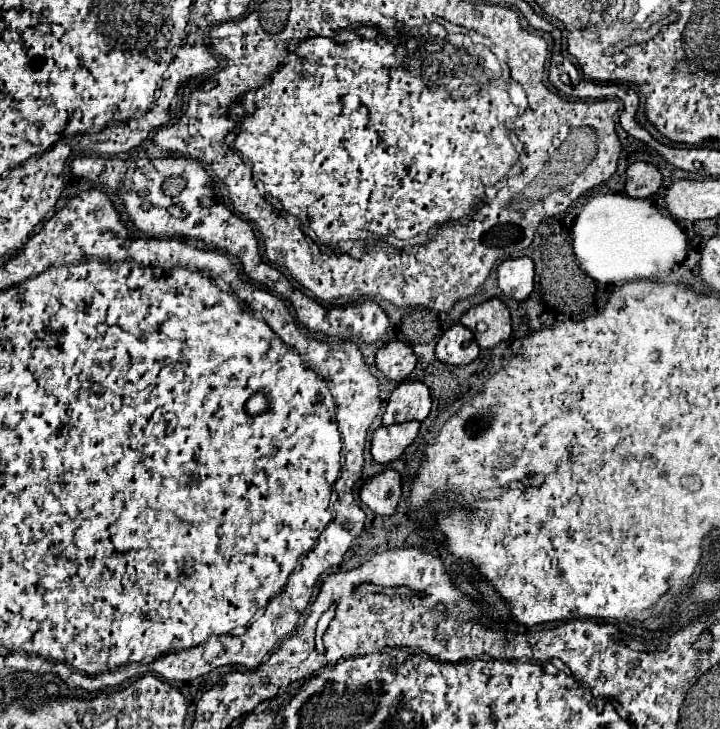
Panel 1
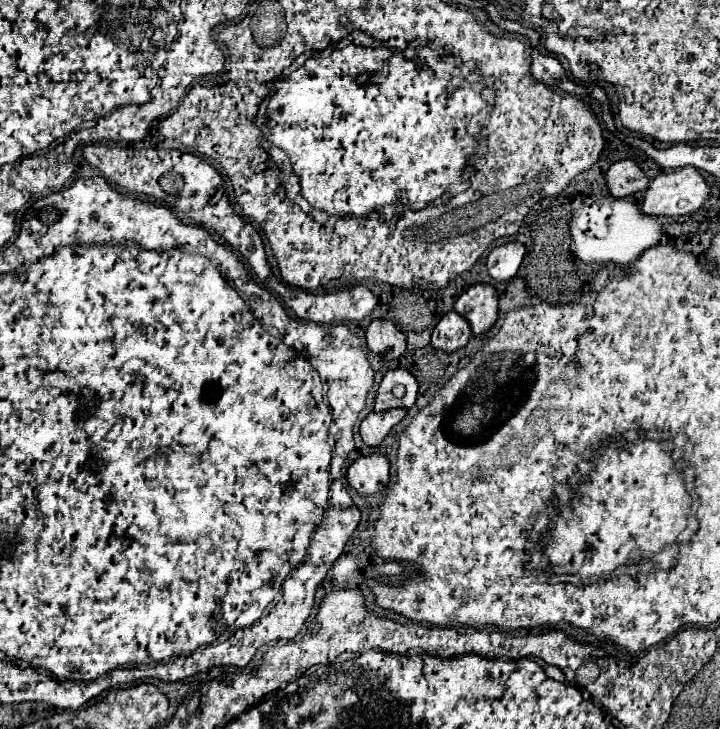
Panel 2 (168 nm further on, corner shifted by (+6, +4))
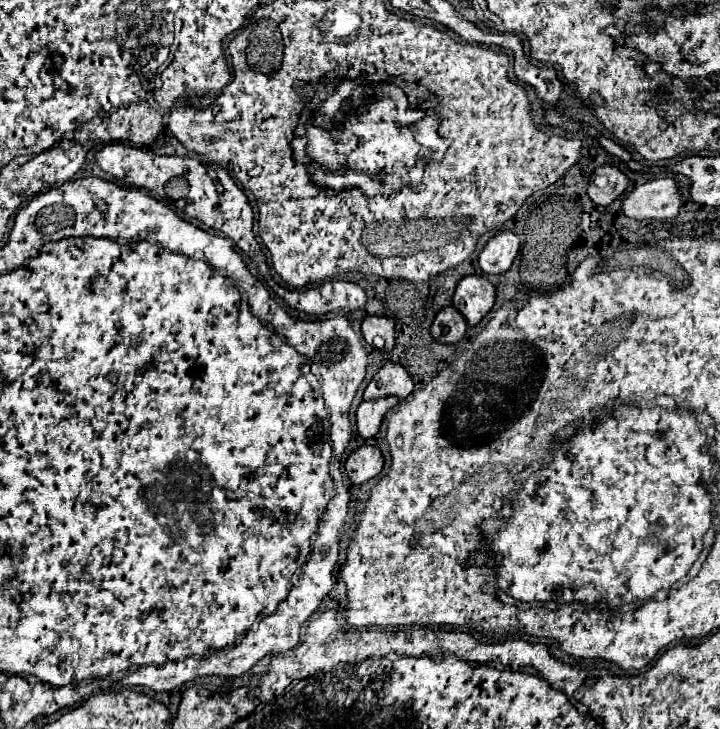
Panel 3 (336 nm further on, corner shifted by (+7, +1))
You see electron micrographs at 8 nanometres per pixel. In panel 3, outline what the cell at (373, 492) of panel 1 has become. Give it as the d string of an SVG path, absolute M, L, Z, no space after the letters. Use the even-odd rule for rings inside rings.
M363 444L355 452L349 454L345 462L347 474L353 484L363 484L371 478L375 478L383 470L383 456L377 446Z

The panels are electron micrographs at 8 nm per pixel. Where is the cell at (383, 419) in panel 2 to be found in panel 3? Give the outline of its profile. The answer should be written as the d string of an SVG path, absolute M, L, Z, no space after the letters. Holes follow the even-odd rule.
M395 396L379 398L379 400L363 400L357 408L357 430L361 438L373 438L379 430L379 424L387 410L391 410L399 400Z

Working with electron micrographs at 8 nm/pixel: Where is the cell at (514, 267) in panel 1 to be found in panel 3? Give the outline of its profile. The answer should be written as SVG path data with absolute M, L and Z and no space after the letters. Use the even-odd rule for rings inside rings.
M511 230L495 234L479 254L479 266L485 274L503 274L511 268L519 252L519 238Z

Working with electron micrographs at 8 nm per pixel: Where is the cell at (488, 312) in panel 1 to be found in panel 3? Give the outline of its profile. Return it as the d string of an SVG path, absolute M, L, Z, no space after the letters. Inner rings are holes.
M465 276L457 282L453 306L463 314L469 326L479 324L493 308L495 286L485 276Z

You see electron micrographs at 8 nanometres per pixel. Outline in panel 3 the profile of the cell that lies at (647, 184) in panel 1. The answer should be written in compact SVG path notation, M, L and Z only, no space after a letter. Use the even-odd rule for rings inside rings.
M599 166L591 172L587 194L597 206L607 206L629 186L629 178L615 166Z

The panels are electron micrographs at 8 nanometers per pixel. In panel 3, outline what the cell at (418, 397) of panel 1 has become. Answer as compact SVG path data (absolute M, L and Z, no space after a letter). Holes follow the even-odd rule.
M385 362L363 392L363 400L397 396L405 400L413 392L413 382L401 364Z

